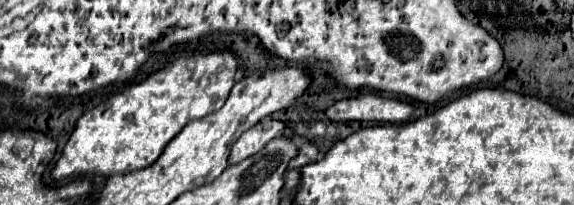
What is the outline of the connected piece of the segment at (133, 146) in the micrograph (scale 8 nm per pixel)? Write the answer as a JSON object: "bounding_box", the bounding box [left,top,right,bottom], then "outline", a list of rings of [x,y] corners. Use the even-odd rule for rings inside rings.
{"bounding_box":[52,52,238,180],"outline":[[[232,52],[194,54],[190,58],[178,58],[140,84],[112,94],[104,106],[98,104],[76,122],[76,128],[52,170],[52,178],[62,180],[72,174],[92,172],[114,176],[150,166],[190,120],[204,118],[224,106],[234,86],[236,68],[238,60]]]}

